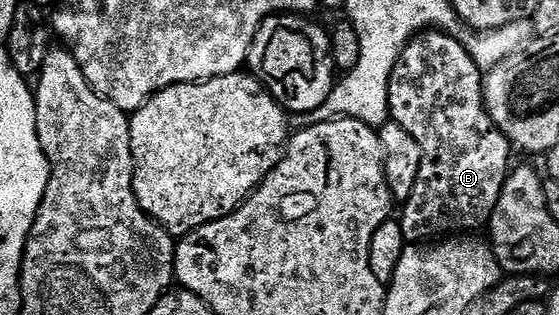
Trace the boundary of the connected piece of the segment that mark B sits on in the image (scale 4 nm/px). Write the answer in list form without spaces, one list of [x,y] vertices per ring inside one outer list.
[[[437,29],[424,31],[415,35],[410,44],[402,50],[402,55],[396,61],[396,65],[390,74],[388,97],[390,98],[390,114],[393,122],[404,125],[404,129],[408,129],[408,133],[412,133],[412,137],[416,137],[416,141],[420,141],[420,149],[422,150],[420,177],[416,177],[416,189],[412,189],[412,197],[401,208],[402,215],[400,214],[402,232],[407,244],[417,245],[437,240],[439,237],[450,237],[453,236],[450,235],[453,231],[478,231],[481,227],[483,230],[489,224],[492,213],[496,209],[496,201],[500,201],[504,181],[511,170],[510,154],[512,154],[512,148],[510,142],[504,137],[504,133],[500,133],[500,129],[494,124],[492,117],[486,111],[486,88],[482,68],[476,65],[476,61],[468,53],[468,49],[457,37]]]

